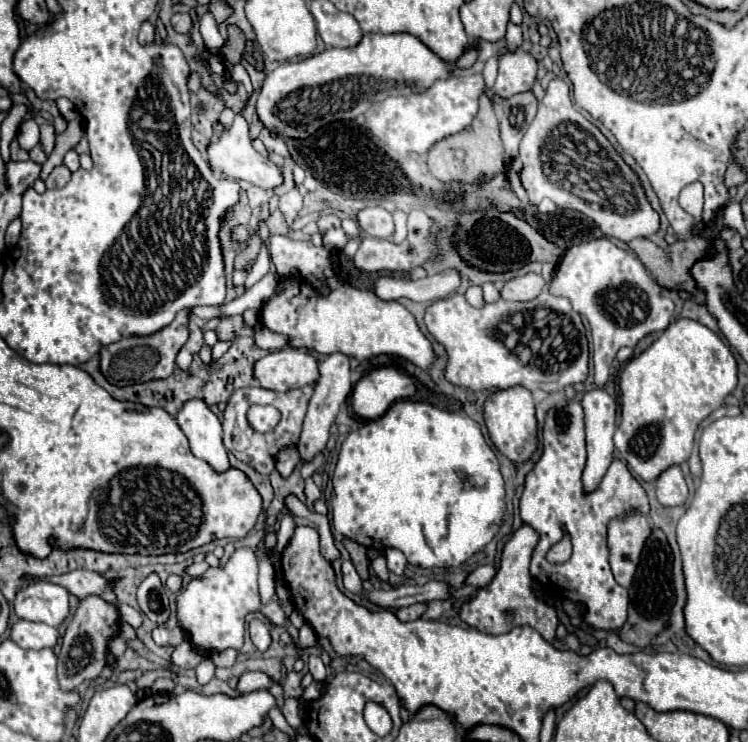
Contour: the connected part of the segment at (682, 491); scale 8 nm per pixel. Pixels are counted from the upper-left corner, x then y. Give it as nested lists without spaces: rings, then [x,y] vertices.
[[[679,465],[667,467],[655,479],[655,491],[657,491],[657,499],[659,499],[661,505],[675,507],[675,505],[687,503],[689,493],[687,493],[687,485],[685,485],[685,479],[683,479]]]

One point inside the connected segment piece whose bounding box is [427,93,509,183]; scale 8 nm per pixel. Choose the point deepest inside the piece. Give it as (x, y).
(476, 153)

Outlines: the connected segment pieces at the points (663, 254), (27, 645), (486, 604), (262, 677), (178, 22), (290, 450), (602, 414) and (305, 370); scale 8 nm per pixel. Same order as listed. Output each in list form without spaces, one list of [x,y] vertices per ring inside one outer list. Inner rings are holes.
[[[713,233],[707,239],[689,237],[687,241],[677,241],[677,243],[669,245],[667,249],[657,247],[655,243],[651,243],[647,239],[633,239],[633,241],[629,241],[629,249],[645,265],[645,269],[649,271],[649,275],[657,281],[657,285],[663,291],[687,291],[693,299],[697,299],[697,297],[701,297],[701,293],[695,287],[695,283],[691,283],[691,275],[687,275],[687,267],[691,267],[691,263],[695,263],[695,255],[703,255],[703,251],[707,251],[707,243],[711,243],[711,239],[715,235],[719,235],[719,233]]]
[[[19,619],[11,627],[11,639],[23,649],[45,649],[55,647],[59,633],[55,627],[49,627],[45,623],[31,623]]]
[[[523,523],[511,535],[511,539],[503,547],[501,565],[499,565],[499,571],[493,577],[493,581],[489,585],[481,587],[473,599],[469,599],[467,603],[461,605],[459,617],[467,625],[471,625],[471,627],[475,627],[475,629],[479,629],[483,633],[489,633],[489,635],[501,635],[501,633],[511,631],[517,625],[529,625],[547,643],[555,641],[555,631],[559,627],[557,613],[555,613],[553,607],[545,605],[543,601],[537,601],[533,597],[533,591],[531,591],[533,579],[529,575],[529,561],[531,561],[531,553],[535,551],[537,543],[539,543],[539,533],[527,523]]]
[[[245,671],[245,673],[241,673],[241,677],[237,681],[237,691],[241,695],[247,695],[247,693],[253,693],[259,689],[267,689],[271,685],[271,681],[273,679],[261,671]]]
[[[175,13],[173,19],[171,19],[171,25],[177,33],[189,33],[191,25],[193,25],[193,19],[189,17],[189,13]]]
[[[289,445],[289,447],[279,451],[279,455],[277,455],[277,471],[283,477],[289,477],[297,463],[299,463],[299,451],[297,451],[295,445]]]
[[[603,389],[587,391],[581,399],[581,405],[585,411],[587,435],[587,465],[583,471],[583,487],[585,491],[593,491],[613,459],[617,405],[615,399]]]
[[[285,347],[259,359],[253,375],[263,389],[289,391],[317,381],[317,359],[309,351]]]

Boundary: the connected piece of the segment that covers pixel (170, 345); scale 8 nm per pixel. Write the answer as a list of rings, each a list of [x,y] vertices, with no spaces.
[[[183,309],[183,311],[179,311],[179,315],[175,317],[175,321],[171,325],[157,331],[155,335],[121,339],[119,343],[111,343],[109,347],[103,347],[103,351],[101,351],[103,375],[111,383],[121,385],[121,387],[131,385],[131,383],[145,383],[147,379],[169,377],[171,371],[175,369],[175,355],[179,353],[179,349],[185,345],[185,341],[189,337],[189,329],[187,329],[189,315],[191,315],[191,309]]]

